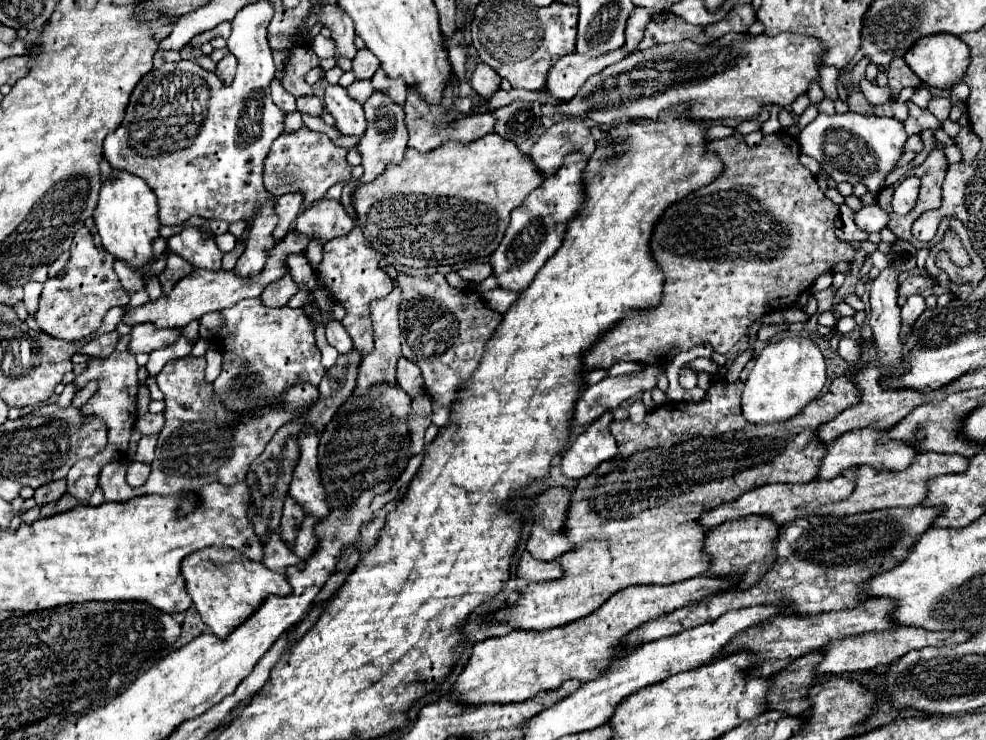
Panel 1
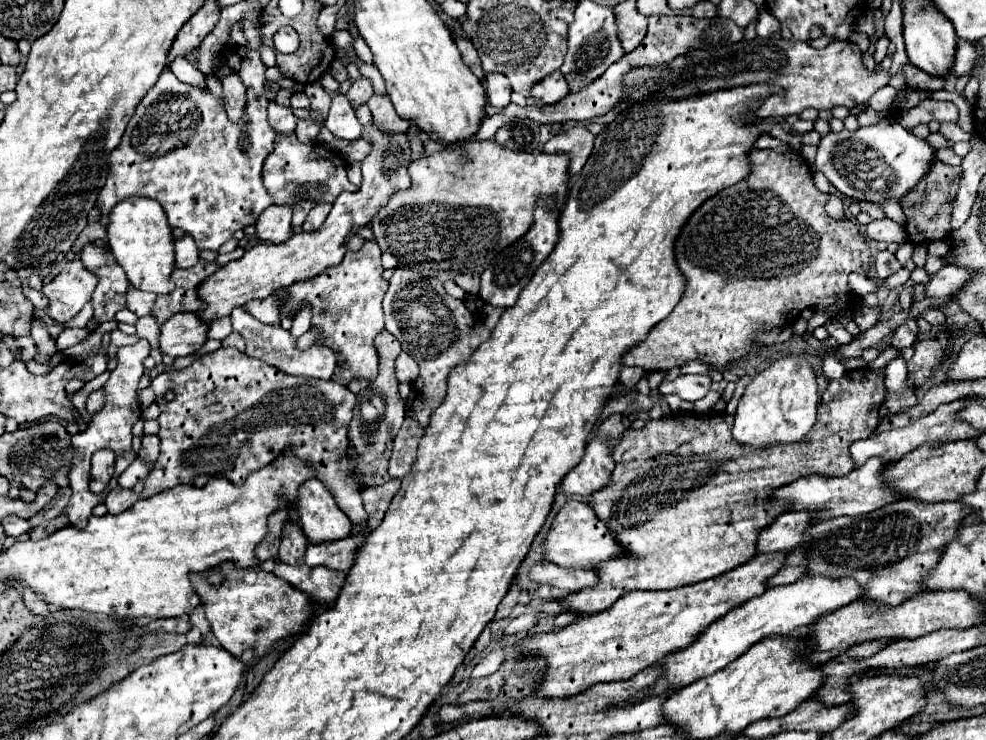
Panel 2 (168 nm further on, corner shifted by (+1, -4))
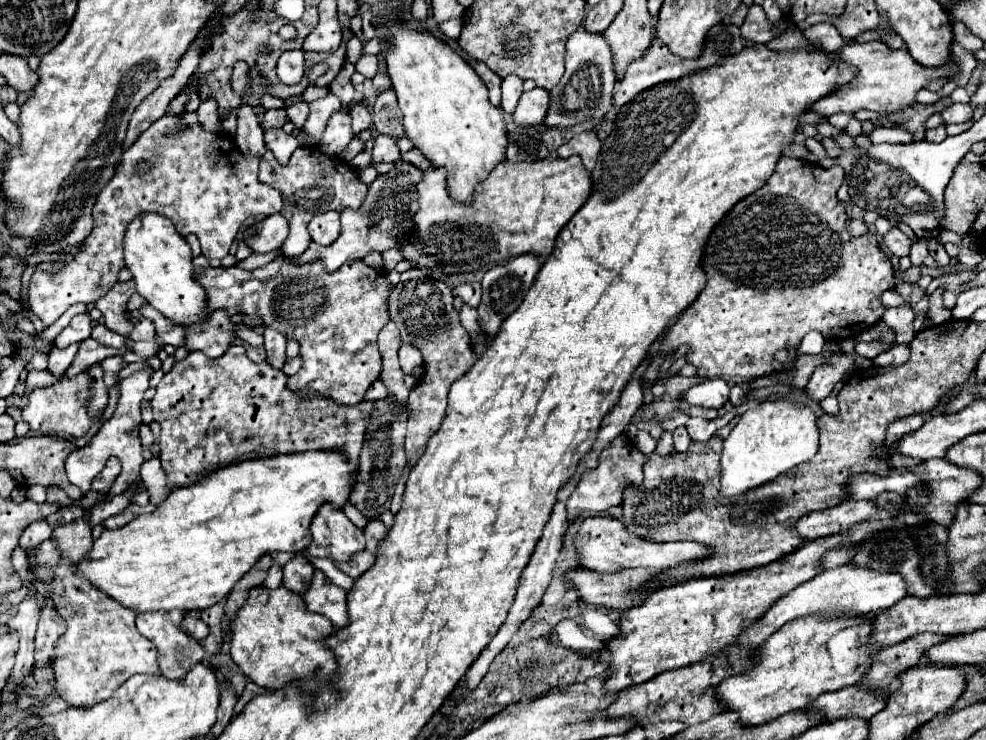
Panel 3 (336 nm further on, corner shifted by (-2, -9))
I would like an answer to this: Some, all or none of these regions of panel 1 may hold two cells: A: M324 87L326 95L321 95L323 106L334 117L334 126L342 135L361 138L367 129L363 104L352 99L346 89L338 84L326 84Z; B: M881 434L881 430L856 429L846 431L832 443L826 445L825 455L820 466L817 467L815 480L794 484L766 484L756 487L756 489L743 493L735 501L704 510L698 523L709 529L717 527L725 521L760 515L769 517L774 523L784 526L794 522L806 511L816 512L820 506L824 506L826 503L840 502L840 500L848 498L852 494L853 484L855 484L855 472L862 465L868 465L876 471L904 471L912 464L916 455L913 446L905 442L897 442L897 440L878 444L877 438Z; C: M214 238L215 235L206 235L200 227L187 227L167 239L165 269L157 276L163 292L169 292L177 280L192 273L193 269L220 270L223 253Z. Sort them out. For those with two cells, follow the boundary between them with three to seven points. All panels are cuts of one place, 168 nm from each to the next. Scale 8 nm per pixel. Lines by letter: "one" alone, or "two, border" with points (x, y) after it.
A: one
B: two, border (856, 468), (851, 466), (840, 471), (832, 478), (815, 480)
C: two, border (168, 249), (179, 254), (193, 268)

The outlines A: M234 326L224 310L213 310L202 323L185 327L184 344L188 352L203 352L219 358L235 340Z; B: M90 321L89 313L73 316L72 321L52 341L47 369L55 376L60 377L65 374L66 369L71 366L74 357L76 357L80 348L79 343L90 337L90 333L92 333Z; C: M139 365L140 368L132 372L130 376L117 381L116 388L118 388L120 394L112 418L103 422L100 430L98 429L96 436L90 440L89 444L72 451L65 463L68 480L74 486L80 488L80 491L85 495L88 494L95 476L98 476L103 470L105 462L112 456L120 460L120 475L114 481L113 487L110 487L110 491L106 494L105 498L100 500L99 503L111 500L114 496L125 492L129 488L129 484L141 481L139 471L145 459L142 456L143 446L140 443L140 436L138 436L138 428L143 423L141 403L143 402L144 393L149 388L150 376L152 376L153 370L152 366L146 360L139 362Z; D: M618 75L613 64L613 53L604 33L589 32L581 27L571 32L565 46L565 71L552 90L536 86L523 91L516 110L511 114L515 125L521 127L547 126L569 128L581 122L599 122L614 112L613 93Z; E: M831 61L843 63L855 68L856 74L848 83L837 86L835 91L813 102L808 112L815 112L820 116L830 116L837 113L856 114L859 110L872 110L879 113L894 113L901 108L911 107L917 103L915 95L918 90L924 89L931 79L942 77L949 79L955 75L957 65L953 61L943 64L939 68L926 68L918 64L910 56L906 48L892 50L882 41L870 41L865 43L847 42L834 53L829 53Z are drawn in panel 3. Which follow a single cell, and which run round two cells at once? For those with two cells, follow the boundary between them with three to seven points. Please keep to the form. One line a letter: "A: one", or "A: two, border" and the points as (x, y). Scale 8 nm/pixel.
A: one
B: two, border (78, 343), (72, 342), (64, 347), (52, 346)
C: one
D: two, border (550, 91), (549, 107), (542, 120), (543, 125)
E: one

